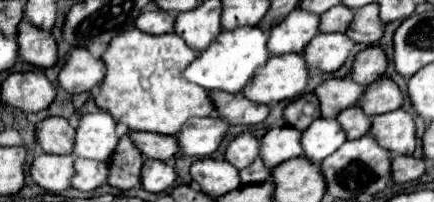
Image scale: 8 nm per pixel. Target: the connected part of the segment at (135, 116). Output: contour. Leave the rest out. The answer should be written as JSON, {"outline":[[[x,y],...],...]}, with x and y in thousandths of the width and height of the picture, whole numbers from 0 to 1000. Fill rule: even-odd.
{"outline":[[[302,139],[251,208],[233,297],[242,317],[242,386],[214,495],[233,545],[251,554],[265,604],[293,614],[297,644],[403,673],[435,584],[495,574],[477,446],[417,376],[422,337],[449,297],[449,257],[408,168],[348,178]]]}

